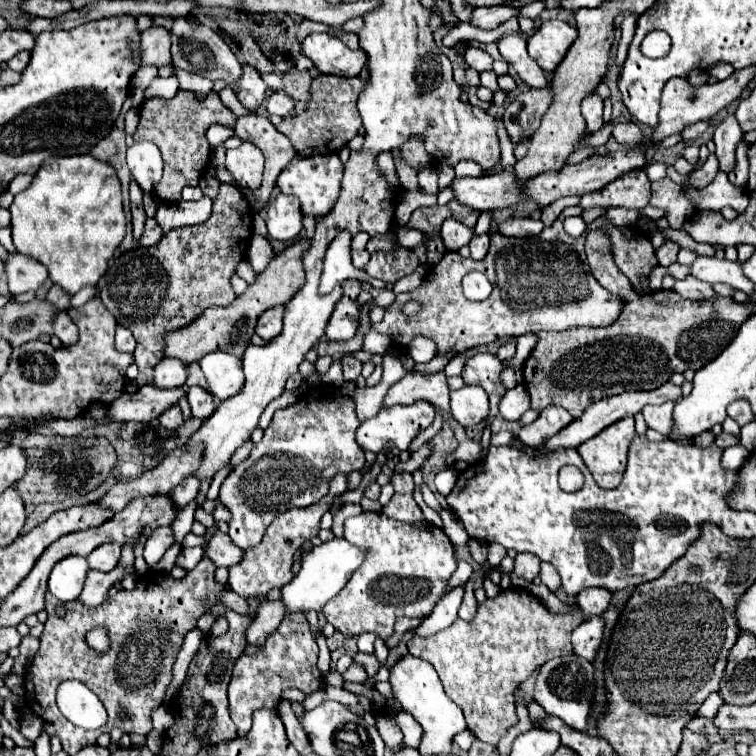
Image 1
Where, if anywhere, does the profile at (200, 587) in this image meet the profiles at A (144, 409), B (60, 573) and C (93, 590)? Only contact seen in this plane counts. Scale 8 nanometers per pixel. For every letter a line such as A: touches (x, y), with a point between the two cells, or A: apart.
A: apart
B: touches (59, 600)
C: touches (91, 607)

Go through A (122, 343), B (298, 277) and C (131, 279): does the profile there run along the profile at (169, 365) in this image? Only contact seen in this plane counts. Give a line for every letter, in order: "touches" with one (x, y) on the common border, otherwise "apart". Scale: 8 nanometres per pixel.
A: apart
B: touches (177, 358)
C: touches (154, 369)

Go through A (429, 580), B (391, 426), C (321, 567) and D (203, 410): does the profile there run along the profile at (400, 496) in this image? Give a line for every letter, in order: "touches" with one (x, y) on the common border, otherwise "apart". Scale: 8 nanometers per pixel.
A: touches (399, 520)
B: apart
C: apart
D: apart

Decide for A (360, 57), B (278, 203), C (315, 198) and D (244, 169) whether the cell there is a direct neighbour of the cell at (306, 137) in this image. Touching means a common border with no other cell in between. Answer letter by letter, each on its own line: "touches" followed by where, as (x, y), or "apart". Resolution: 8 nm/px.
A: touches (342, 75)
B: apart
C: touches (315, 155)
D: apart

